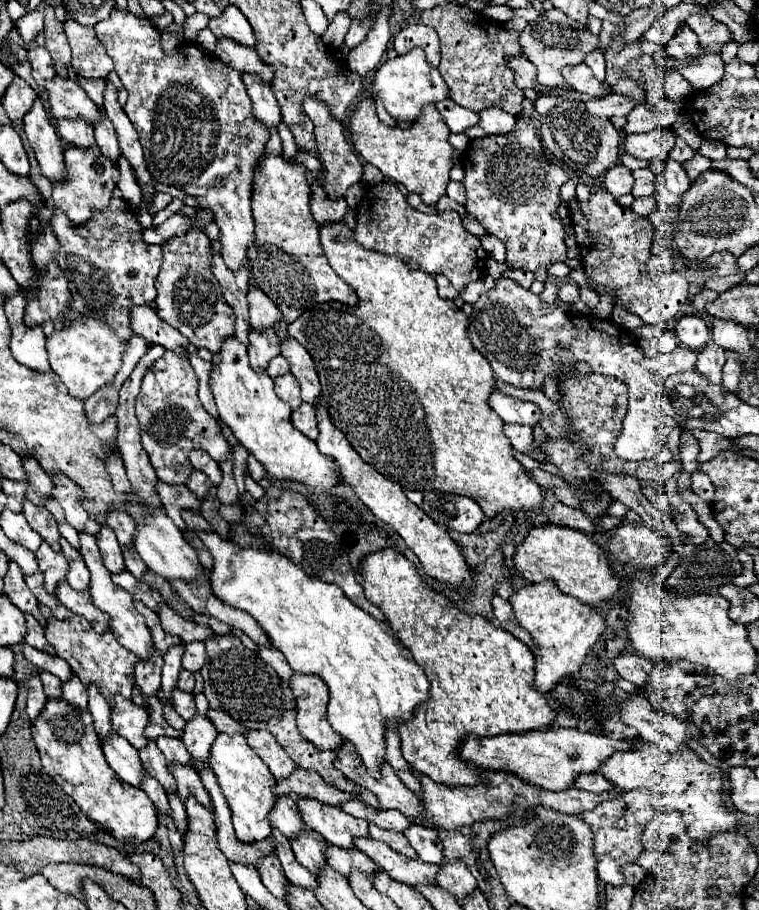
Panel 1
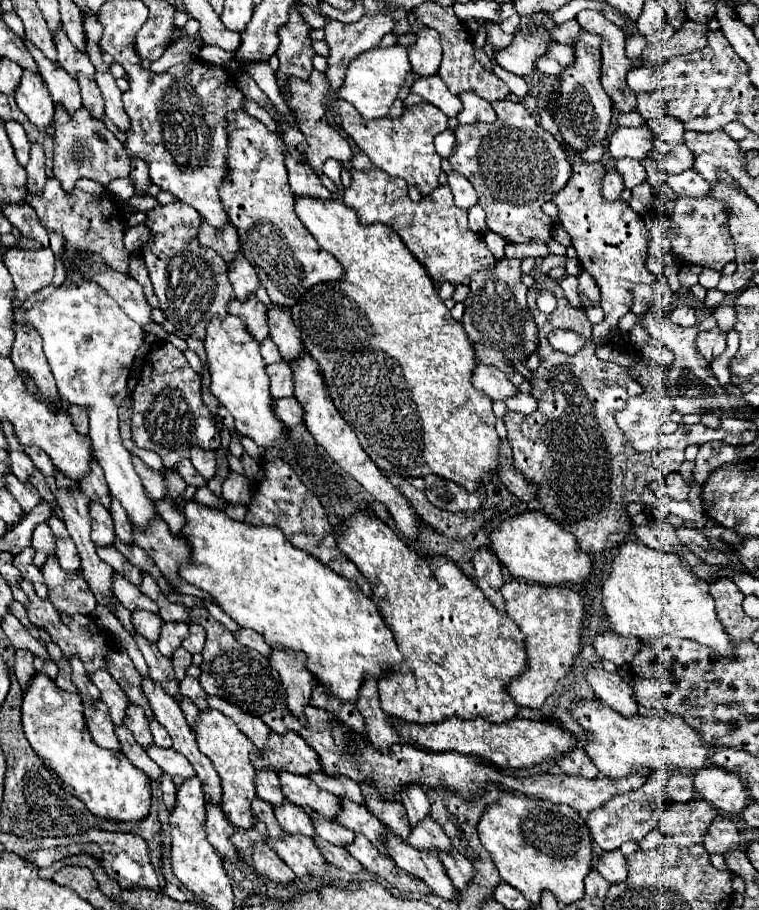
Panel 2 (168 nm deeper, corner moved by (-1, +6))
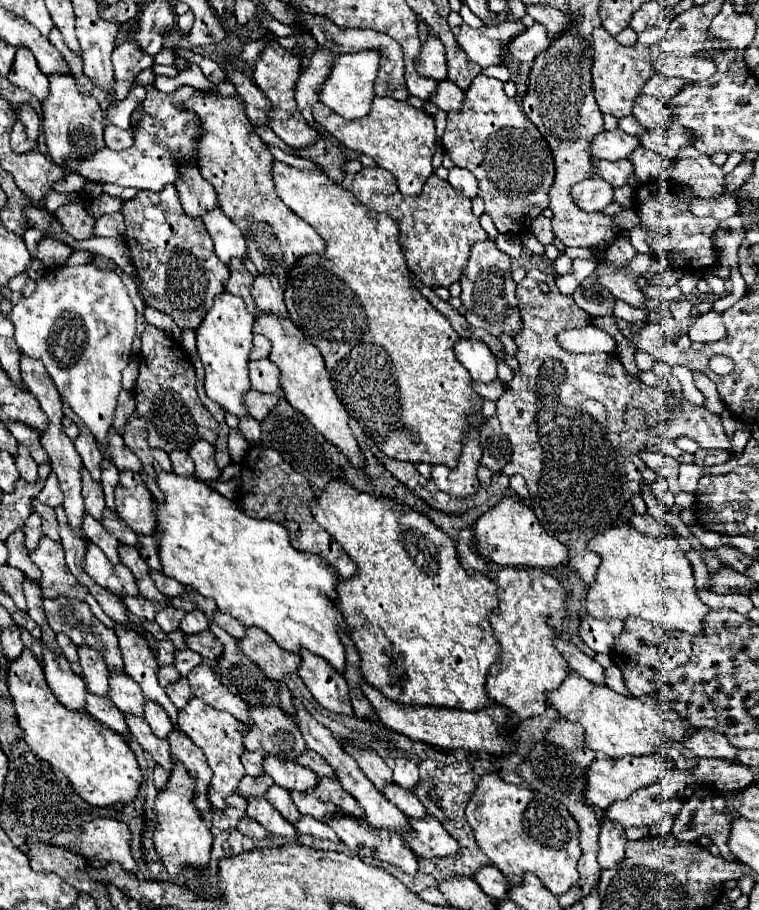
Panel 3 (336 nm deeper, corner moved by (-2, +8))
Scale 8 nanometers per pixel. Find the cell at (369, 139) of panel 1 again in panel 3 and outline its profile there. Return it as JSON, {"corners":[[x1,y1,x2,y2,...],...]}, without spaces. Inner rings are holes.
{"corners":[[375,96,371,112,361,120,345,120,323,102,313,106,313,118,347,148,371,156,379,168,389,170,397,178,397,186,403,196,419,196,425,180,433,174,431,158,435,154,437,136,435,120,425,110,413,108,411,104,399,102,395,98]]}

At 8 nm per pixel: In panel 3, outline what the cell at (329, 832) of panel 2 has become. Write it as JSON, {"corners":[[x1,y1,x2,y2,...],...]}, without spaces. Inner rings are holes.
{"corners":[[291,792,291,798,303,816,311,816,315,820,325,822,327,816,337,814,337,808,333,808,333,804,321,802,317,796,313,796,313,792]]}

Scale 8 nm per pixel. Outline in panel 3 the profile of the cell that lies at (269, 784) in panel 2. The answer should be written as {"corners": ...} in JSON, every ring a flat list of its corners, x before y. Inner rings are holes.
{"corners":[[243,752,241,756,241,762,247,770,249,776,261,776,263,774,263,758,265,758,265,752]]}

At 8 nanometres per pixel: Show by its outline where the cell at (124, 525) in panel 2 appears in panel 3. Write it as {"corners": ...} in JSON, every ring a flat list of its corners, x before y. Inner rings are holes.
{"corners":[[103,460,103,476,101,476,101,486,103,486,103,492,105,492,105,502,107,502,107,508,111,508,113,512,115,510,115,488,119,484,119,470,115,468,115,464,109,464,109,460]]}

